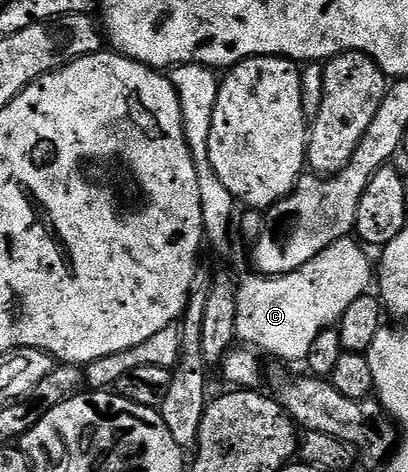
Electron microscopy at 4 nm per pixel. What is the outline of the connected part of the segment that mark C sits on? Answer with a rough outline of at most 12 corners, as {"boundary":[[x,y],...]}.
{"boundary":[[339,238],[289,274],[240,276],[237,339],[303,363],[373,289]]}

